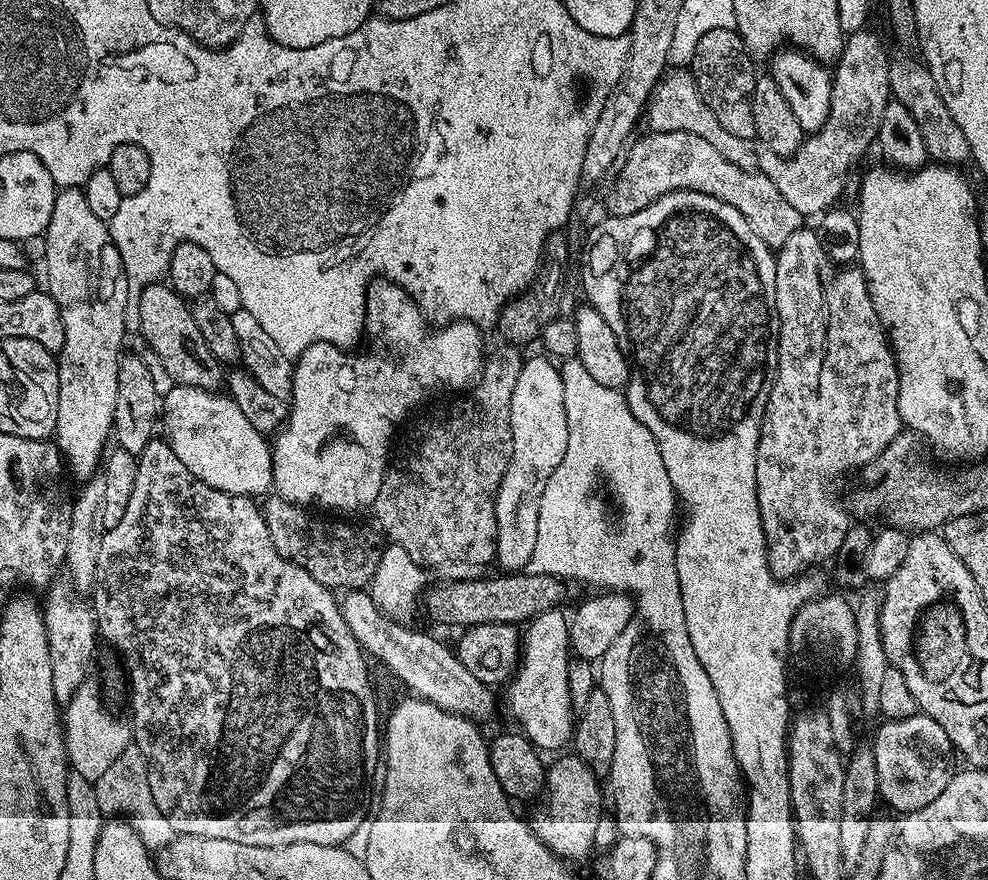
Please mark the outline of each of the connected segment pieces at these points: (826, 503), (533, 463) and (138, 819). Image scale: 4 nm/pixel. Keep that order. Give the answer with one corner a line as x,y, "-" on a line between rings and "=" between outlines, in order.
802,226
775,253
776,277
774,290
776,291
776,317
780,320
778,334
778,366
776,367
776,381
770,390
770,398
766,402
766,410
760,427
758,450
756,451
756,493
758,494
758,510
762,518
762,530
768,547
768,565
778,580
790,580
805,575
815,564
824,564
833,559
842,542
850,534
848,520
850,512
842,503
836,501
840,492
840,483
847,472
854,473
866,467
902,430
900,411
898,410
898,386
900,375
896,369
896,358
892,355
892,345
888,343
888,334
884,325
880,323
878,314
874,310
874,302
868,293
868,284
864,280
864,273
856,266
841,266
835,264
826,254
824,244
820,240
819,231
=
529,355
525,359
518,382
514,382
514,394
510,398
512,453
496,495
494,560
509,573
519,573
532,561
534,542
538,542
538,506
542,502
542,490
546,490
550,474
558,470
558,462
562,462
562,454
566,454
568,441
560,369
547,355
539,355
=
130,746
122,750
122,754
118,754
115,762
102,773
102,778
94,781
94,787
103,815
127,820
134,826
138,838
142,838
142,842
150,850
162,849
176,839
177,832
172,829
170,822
166,822
162,810
154,806
154,794
150,794
148,781
148,759
140,753
139,748

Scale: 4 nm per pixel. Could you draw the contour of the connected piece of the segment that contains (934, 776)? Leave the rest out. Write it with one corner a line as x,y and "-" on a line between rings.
917,714
901,720
884,720
870,741
874,766
878,766
880,800
897,808
900,814
922,810
938,798
954,773
954,749
946,730
934,718

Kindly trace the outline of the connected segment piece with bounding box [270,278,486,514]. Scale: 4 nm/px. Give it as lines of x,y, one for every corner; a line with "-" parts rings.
377,278
367,290
368,303
364,309
367,335
385,340
396,351
396,360
388,352
345,350
326,342
318,342
295,357
288,418
270,444
272,488
283,500
317,509
333,508
336,514
371,509
388,471
396,427
439,388
467,389
475,384
484,366
486,347
480,337
483,335
469,320
454,320
451,324
431,328
412,297
396,284

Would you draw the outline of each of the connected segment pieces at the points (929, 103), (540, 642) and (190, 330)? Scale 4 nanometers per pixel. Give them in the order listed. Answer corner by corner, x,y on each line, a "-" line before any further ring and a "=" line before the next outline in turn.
893,55
890,60
890,86
892,95
906,110
910,110
918,131
922,134
922,142
926,142
926,150
929,157
935,163
947,164
949,166
967,165
972,158
970,142
966,142
966,134
962,134
962,129
958,127
958,122
954,122
954,117
950,115
950,109
946,102
942,102
942,94
938,90
938,82
930,74
927,64
919,59
911,60
911,55
=
549,611
541,616
535,616
530,620
527,625
526,631
522,636
522,651
520,653
520,663
512,677
511,680
507,681
506,689
508,688
508,708
512,711
512,716
517,720
519,731
523,732
525,736
528,737
530,743
535,744
537,749
545,750
544,748
549,748
550,751
559,753
560,747
563,744
567,745
571,741
572,734
574,731
574,709
571,704
570,698
570,682
568,681
568,668
570,663
570,645
568,643
568,625
570,623
569,617
565,616
555,616
557,613
555,611
=
157,282
139,289
140,301
135,301
134,312
140,319
140,332
156,355
160,368
172,379
173,385
194,386
195,388
219,389
222,384
222,365
202,344
202,334
194,326
189,301
172,288
171,283

